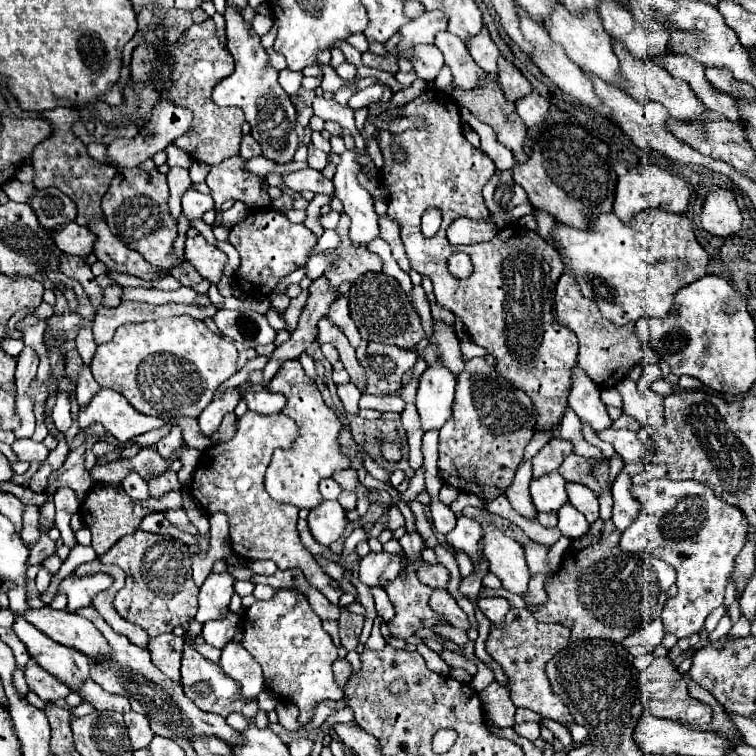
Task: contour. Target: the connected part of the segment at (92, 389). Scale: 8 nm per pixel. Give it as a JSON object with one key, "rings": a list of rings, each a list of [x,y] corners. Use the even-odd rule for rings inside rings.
{"rings":[[[83,366],[81,374],[77,378],[77,394],[75,394],[79,406],[87,406],[99,390],[101,390],[101,386],[95,382],[91,370],[87,366]]]}

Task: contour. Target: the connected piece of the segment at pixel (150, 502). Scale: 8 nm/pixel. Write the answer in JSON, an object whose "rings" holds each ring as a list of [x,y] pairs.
{"rings":[[[93,486],[79,508],[83,508],[83,512],[81,512],[83,522],[93,534],[95,552],[105,554],[119,538],[123,538],[125,534],[135,534],[139,530],[139,522],[145,516],[183,508],[183,496],[179,492],[171,492],[171,494],[167,494],[167,498],[147,498],[147,500],[135,502],[125,494],[125,490],[121,486]]]}

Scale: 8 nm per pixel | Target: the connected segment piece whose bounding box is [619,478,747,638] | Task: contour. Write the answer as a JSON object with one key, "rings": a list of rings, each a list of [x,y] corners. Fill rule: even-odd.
{"rings":[[[649,480],[643,486],[633,484],[631,496],[641,502],[641,514],[621,534],[619,546],[627,552],[647,552],[675,568],[679,592],[667,600],[661,620],[665,632],[677,638],[697,634],[705,618],[723,604],[733,560],[747,542],[747,520],[741,510],[715,498],[709,486],[695,480]]]}

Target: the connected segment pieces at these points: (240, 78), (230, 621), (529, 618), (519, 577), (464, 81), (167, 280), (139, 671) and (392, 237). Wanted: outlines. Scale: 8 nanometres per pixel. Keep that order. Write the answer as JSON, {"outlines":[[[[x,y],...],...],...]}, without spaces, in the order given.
{"outlines":[[[[235,10],[225,12],[227,22],[227,46],[231,56],[235,58],[235,72],[221,80],[213,90],[213,100],[219,106],[239,106],[245,112],[245,120],[251,124],[253,138],[259,142],[265,158],[287,164],[293,162],[293,154],[299,146],[295,132],[295,108],[291,98],[277,82],[277,72],[267,64],[267,52],[261,48],[261,40],[255,32],[247,30],[243,16],[235,14]]],[[[227,614],[227,618],[223,620],[223,622],[207,622],[205,626],[203,626],[203,632],[201,632],[201,636],[205,638],[205,642],[209,644],[209,646],[215,646],[215,648],[219,648],[219,650],[223,650],[223,646],[227,644],[227,642],[231,642],[231,638],[241,630],[241,618],[237,616],[235,618],[235,614]]],[[[511,608],[507,612],[507,630],[491,628],[487,638],[487,654],[503,668],[507,680],[509,680],[509,692],[515,706],[529,708],[545,718],[553,718],[563,726],[571,726],[575,720],[567,706],[553,694],[549,680],[545,676],[545,664],[563,650],[569,642],[569,628],[563,624],[539,624],[533,614],[527,608]]],[[[481,524],[483,528],[483,556],[489,560],[489,572],[495,574],[503,588],[523,596],[531,578],[525,562],[525,552],[519,542],[509,538],[495,524]]],[[[443,30],[435,36],[435,46],[443,52],[445,64],[453,72],[453,84],[461,90],[475,90],[483,84],[485,72],[475,64],[471,58],[467,46],[463,40],[459,40],[455,34]]],[[[165,276],[159,280],[151,280],[151,282],[153,282],[153,288],[157,288],[157,290],[177,290],[181,286],[179,280],[175,280],[173,276]]],[[[87,606],[83,610],[79,610],[81,616],[89,618],[97,628],[99,632],[107,638],[107,642],[111,644],[113,648],[113,654],[115,658],[111,660],[111,664],[103,662],[103,666],[93,666],[91,668],[91,678],[93,682],[97,682],[99,686],[103,686],[107,692],[113,692],[113,694],[121,694],[125,698],[129,698],[131,702],[131,708],[135,712],[141,712],[149,718],[151,722],[151,730],[155,734],[161,734],[161,736],[167,736],[171,740],[195,740],[199,736],[217,736],[221,738],[223,742],[227,742],[229,746],[239,746],[245,742],[243,734],[239,734],[237,730],[233,730],[223,716],[219,714],[211,714],[211,712],[203,712],[199,710],[185,694],[183,694],[183,688],[181,684],[173,682],[171,678],[167,678],[161,670],[157,670],[157,666],[153,666],[151,662],[151,654],[149,650],[145,648],[137,648],[135,644],[131,644],[127,640],[127,636],[121,636],[117,634],[101,616],[99,612],[93,608],[93,606]]],[[[387,216],[381,218],[381,238],[383,238],[385,242],[389,242],[389,246],[391,246],[391,250],[393,250],[393,258],[397,260],[397,264],[399,264],[405,272],[409,272],[409,270],[411,270],[411,262],[409,262],[409,258],[407,258],[407,254],[405,254],[405,248],[403,248],[401,238],[399,238],[399,226],[397,226],[397,222],[391,222]]]]}

